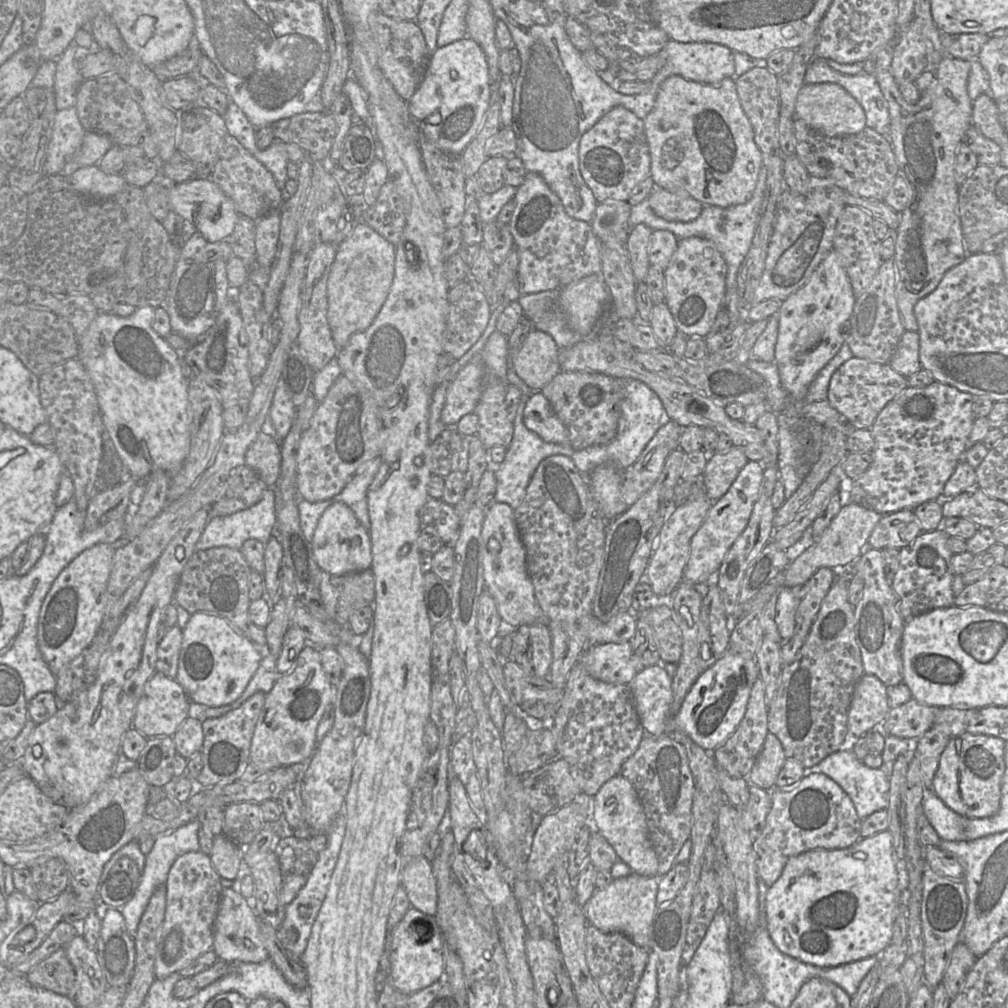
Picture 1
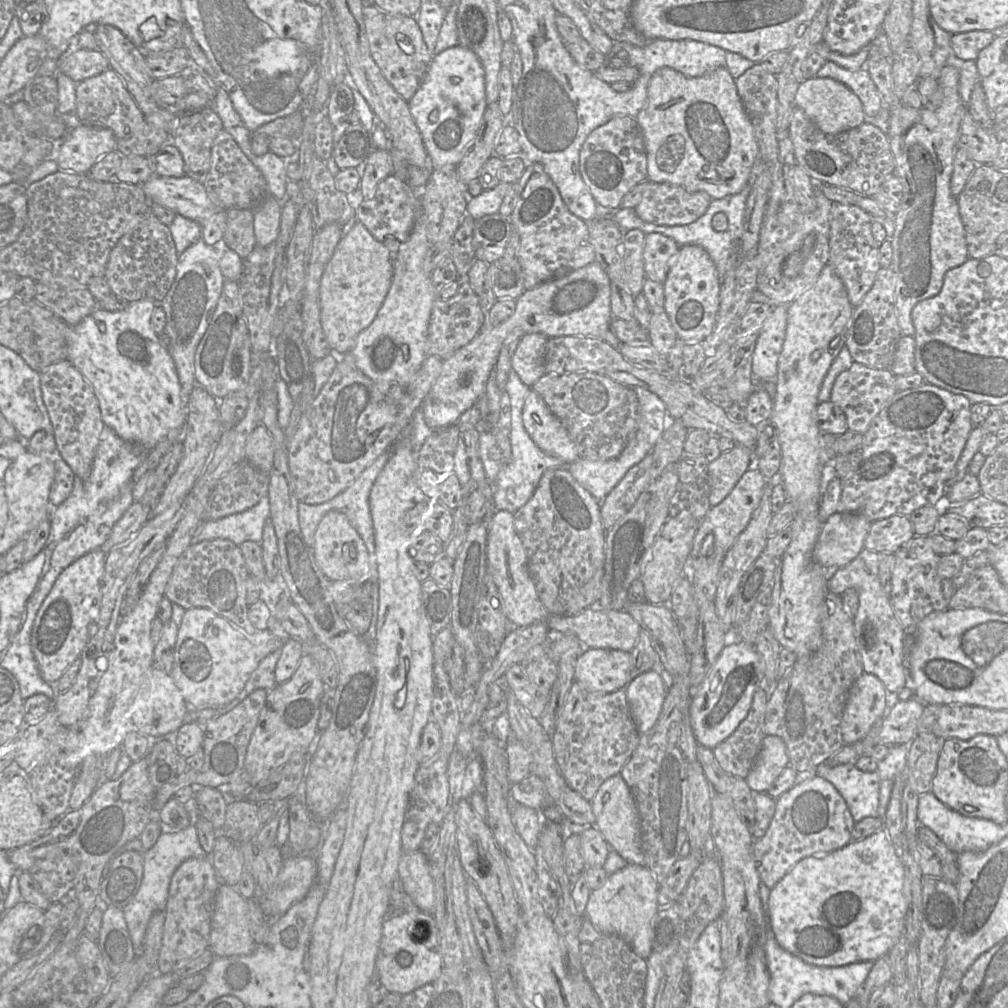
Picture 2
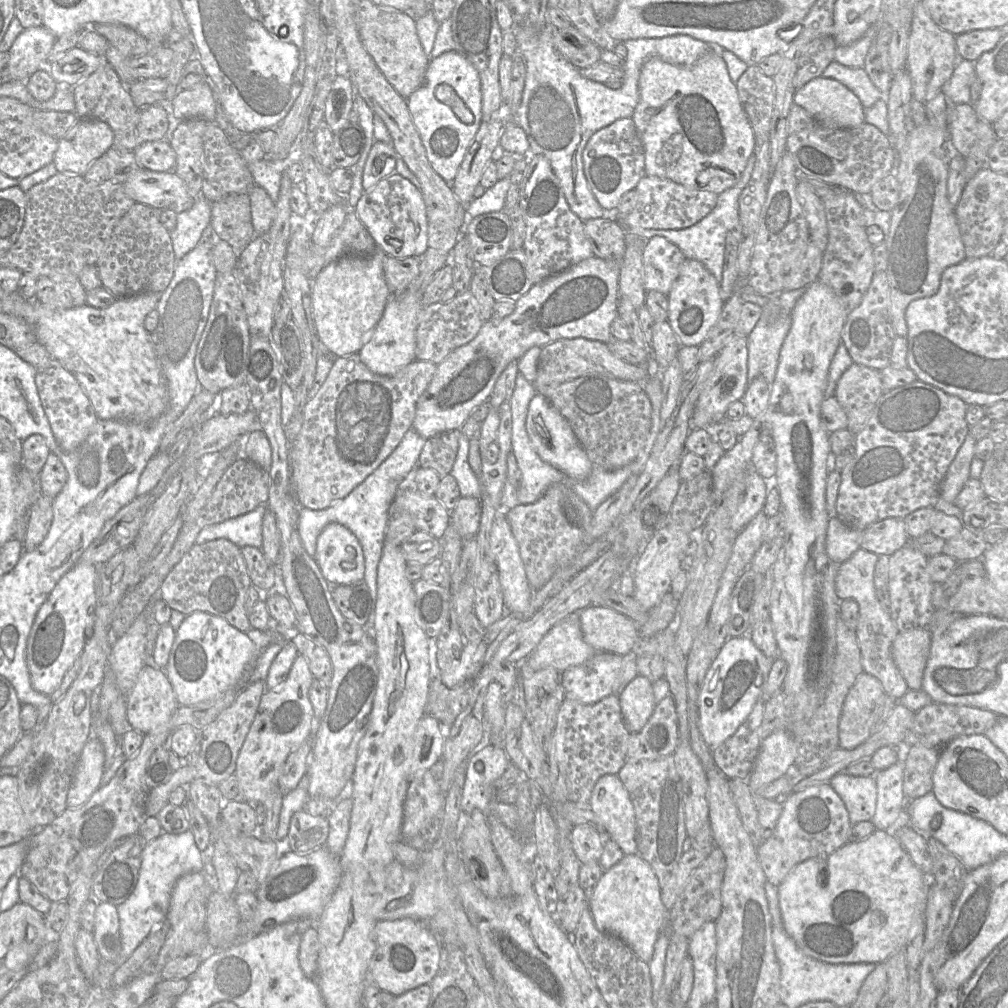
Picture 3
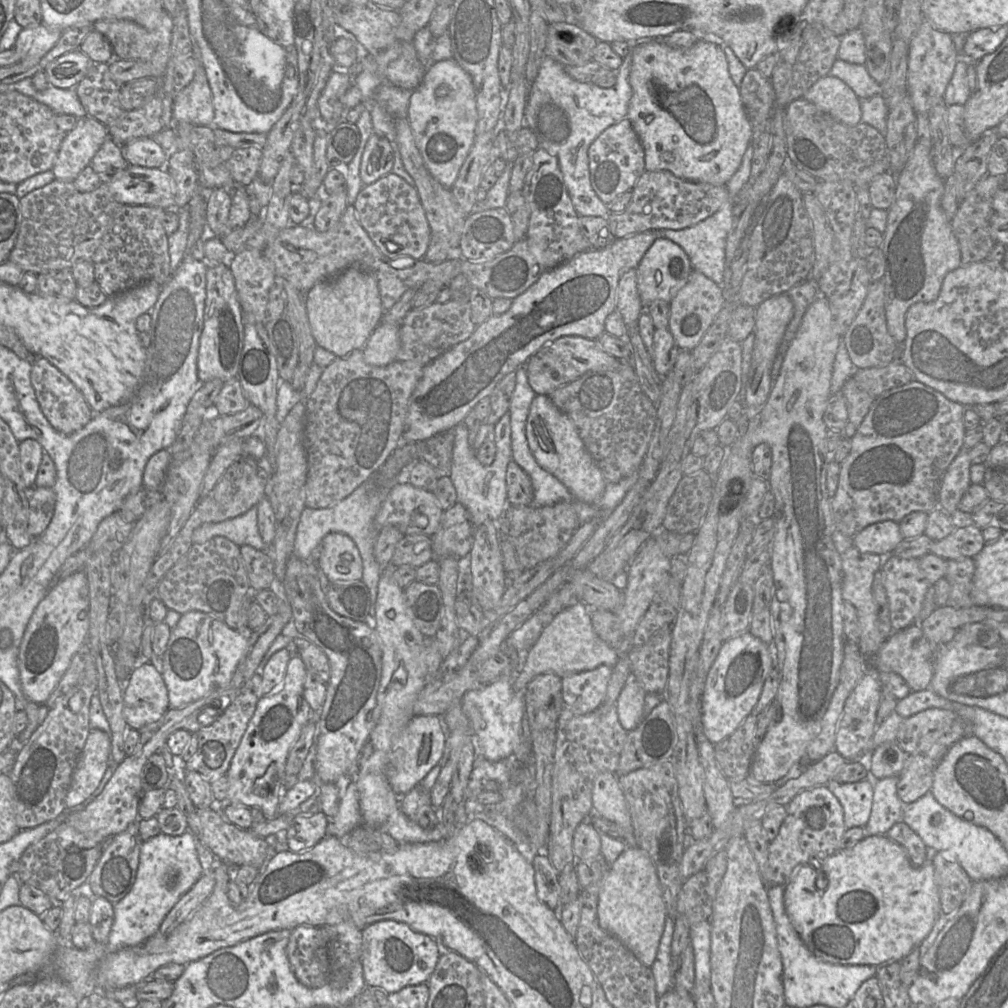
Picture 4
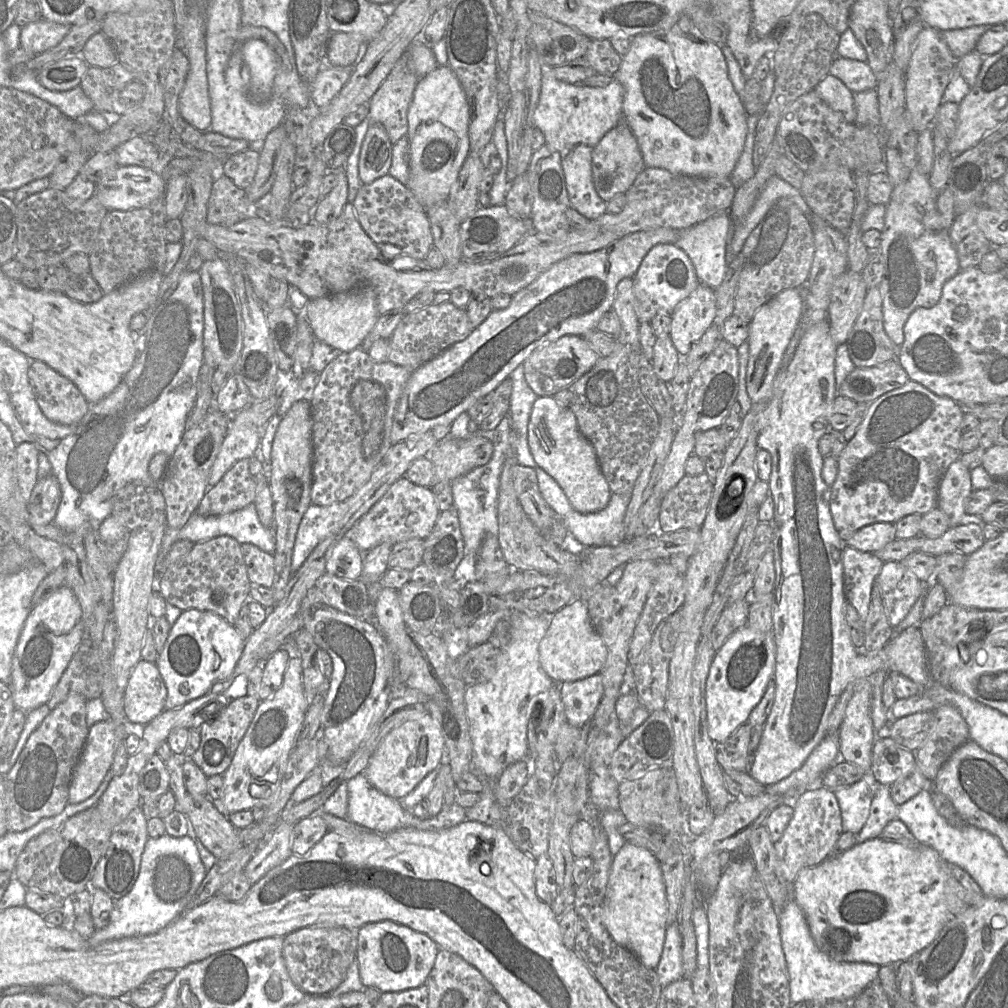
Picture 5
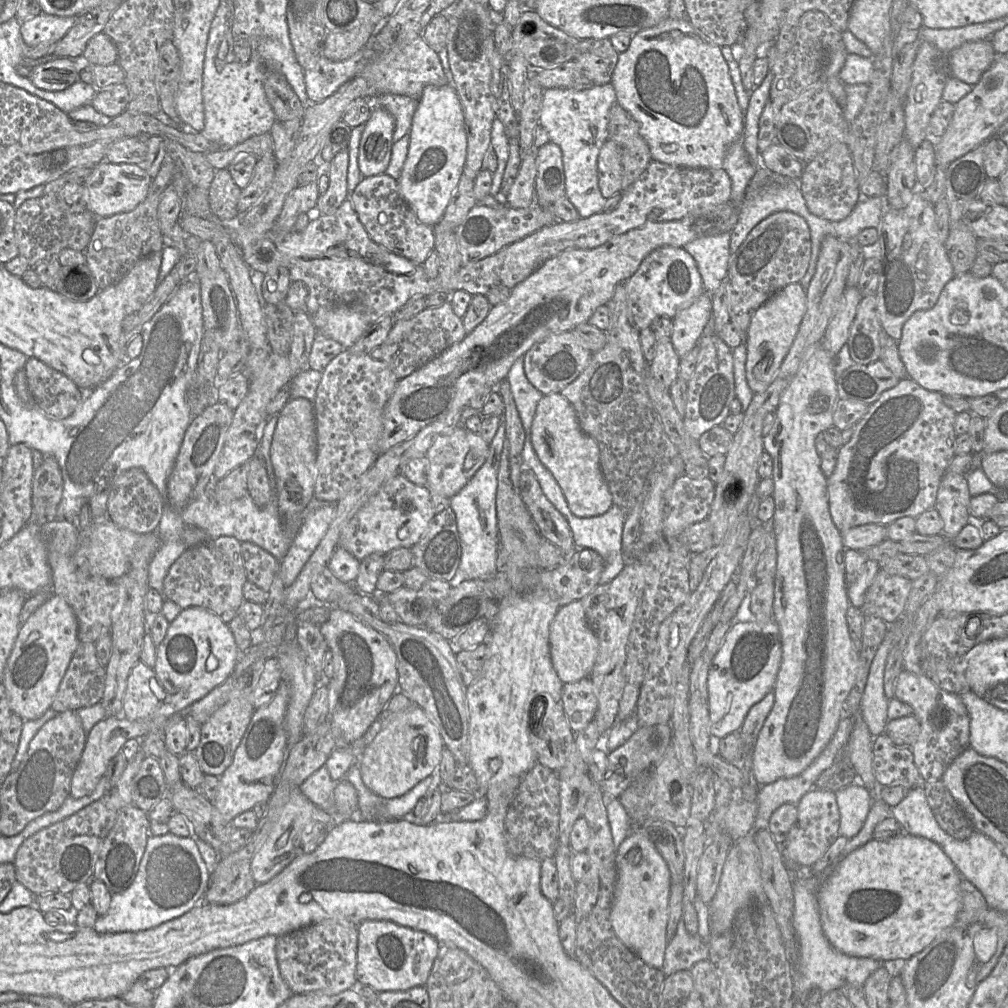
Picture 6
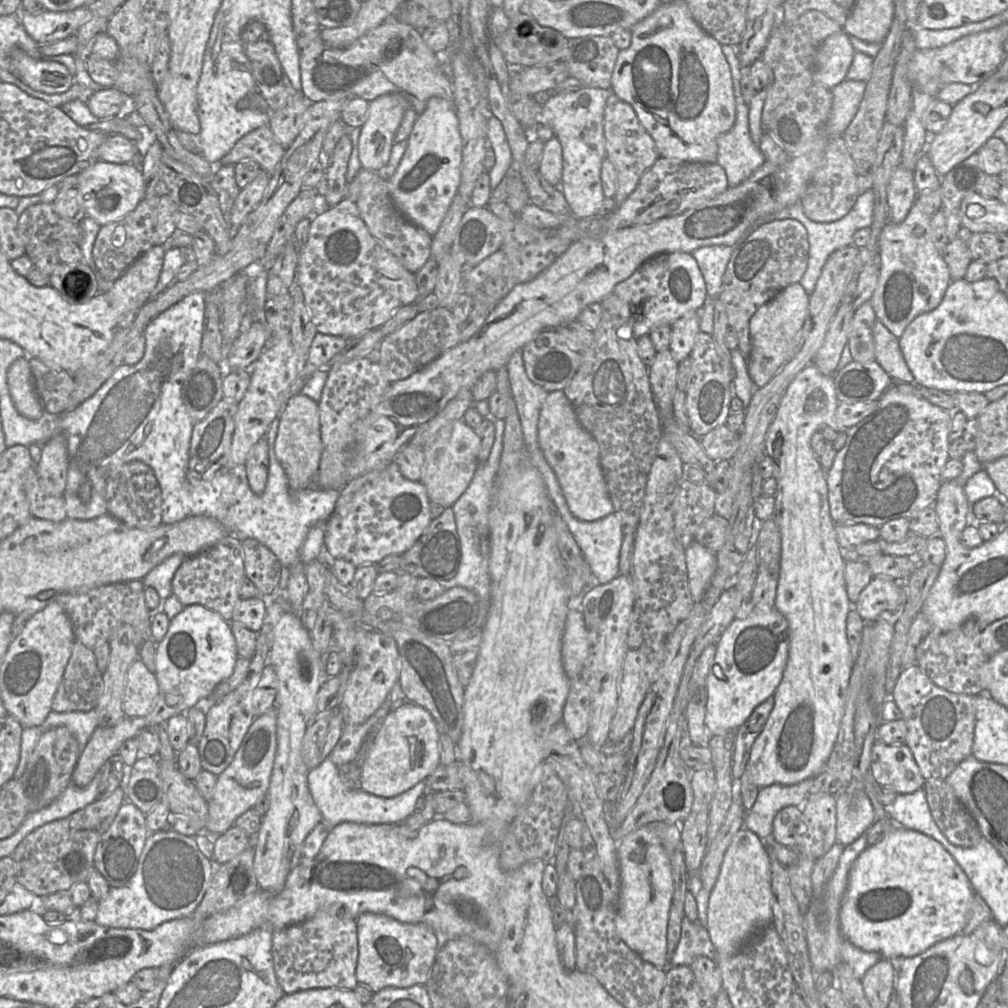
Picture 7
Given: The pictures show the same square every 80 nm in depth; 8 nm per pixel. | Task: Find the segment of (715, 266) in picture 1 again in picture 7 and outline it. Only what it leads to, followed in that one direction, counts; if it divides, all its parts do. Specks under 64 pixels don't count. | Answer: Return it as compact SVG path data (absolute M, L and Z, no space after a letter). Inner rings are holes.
M700 310L690 311L676 320L671 328L669 349L675 360L680 363L689 358L699 330Z

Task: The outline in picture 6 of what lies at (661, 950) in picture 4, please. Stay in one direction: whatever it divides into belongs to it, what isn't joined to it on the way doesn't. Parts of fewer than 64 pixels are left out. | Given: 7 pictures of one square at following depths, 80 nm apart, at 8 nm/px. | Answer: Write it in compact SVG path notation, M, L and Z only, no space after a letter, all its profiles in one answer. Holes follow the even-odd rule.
M681 919L675 936L666 947L661 971L667 977L681 970L690 971L699 961L708 959L708 941L702 940L698 934L690 935Z

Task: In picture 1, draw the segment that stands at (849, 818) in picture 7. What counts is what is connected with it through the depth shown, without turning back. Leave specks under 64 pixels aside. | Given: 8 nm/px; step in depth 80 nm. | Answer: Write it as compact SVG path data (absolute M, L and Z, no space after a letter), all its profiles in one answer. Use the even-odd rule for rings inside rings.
M842 748L828 755L818 765L806 769L806 774L810 773L823 773L834 780L851 798L861 820L888 807L890 777L881 768L866 766L849 748Z

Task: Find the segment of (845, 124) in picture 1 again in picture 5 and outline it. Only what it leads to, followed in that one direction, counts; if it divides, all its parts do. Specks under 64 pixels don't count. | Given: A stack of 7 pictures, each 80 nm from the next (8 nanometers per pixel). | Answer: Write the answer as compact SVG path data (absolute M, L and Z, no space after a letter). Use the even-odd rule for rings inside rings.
M828 74L814 90L830 108L840 112L847 122L855 123L853 93L840 79Z

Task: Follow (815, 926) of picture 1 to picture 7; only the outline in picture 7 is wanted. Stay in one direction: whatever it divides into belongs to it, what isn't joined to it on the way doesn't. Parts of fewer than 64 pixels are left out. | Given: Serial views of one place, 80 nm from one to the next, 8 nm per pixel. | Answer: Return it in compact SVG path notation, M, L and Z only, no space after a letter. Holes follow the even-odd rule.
M890 820L890 826L891 828L888 829L882 840L866 847L855 860L849 871L848 886L839 913L840 931L849 942L863 951L877 952L881 954L883 958L914 957L934 944L961 933L968 919L970 904L976 892L962 868L941 843L918 831L903 828L893 820Z

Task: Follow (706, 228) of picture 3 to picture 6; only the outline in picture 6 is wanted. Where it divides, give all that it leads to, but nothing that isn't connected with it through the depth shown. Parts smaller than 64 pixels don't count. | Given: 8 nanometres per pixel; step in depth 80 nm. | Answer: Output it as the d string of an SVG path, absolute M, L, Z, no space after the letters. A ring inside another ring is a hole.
M730 233L697 238L683 246L693 257L705 292L712 294L728 273Z

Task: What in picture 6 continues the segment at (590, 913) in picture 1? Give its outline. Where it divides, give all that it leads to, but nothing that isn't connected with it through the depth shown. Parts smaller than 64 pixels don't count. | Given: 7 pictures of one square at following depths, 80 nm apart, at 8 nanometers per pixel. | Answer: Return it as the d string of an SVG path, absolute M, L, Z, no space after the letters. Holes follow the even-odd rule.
M630 833L616 851L617 878L610 922L618 939L649 966L660 969L668 945L666 934L671 887L669 867L651 840Z

